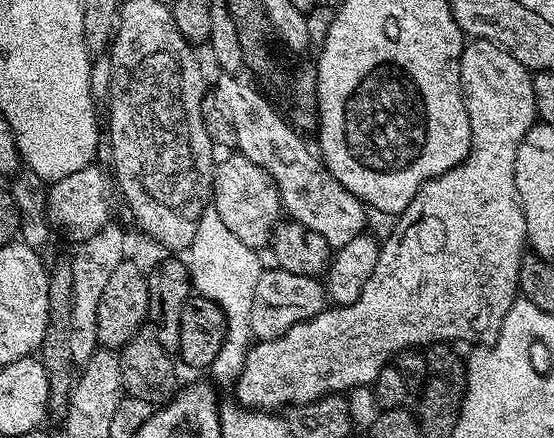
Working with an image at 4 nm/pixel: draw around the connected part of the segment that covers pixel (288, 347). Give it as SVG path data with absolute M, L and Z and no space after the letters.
M478 38L465 45L460 57L460 91L464 94L464 103L466 104L466 112L470 116L470 130L472 131L472 147L467 158L459 166L455 166L453 170L447 170L442 176L431 178L425 186L421 186L414 196L414 200L410 200L410 204L395 219L396 227L393 228L392 235L388 239L383 239L380 255L374 264L374 272L370 276L370 280L366 280L366 284L354 304L349 306L333 305L320 314L315 314L308 322L294 324L294 328L290 328L282 336L265 338L249 346L246 362L234 387L235 401L239 402L241 406L257 410L280 412L285 408L295 408L304 406L308 402L316 402L319 398L340 396L359 386L371 386L376 381L377 376L384 371L384 367L389 365L395 359L396 354L403 350L427 348L437 344L460 344L456 342L491 343L502 328L502 320L506 316L506 312L510 312L510 308L518 297L520 259L526 253L526 224L524 223L524 213L520 207L518 188L512 179L512 165L516 159L518 144L524 139L530 127L537 125L538 122L532 80L533 75L528 67L523 66L515 56L506 52L498 44L485 38Z

